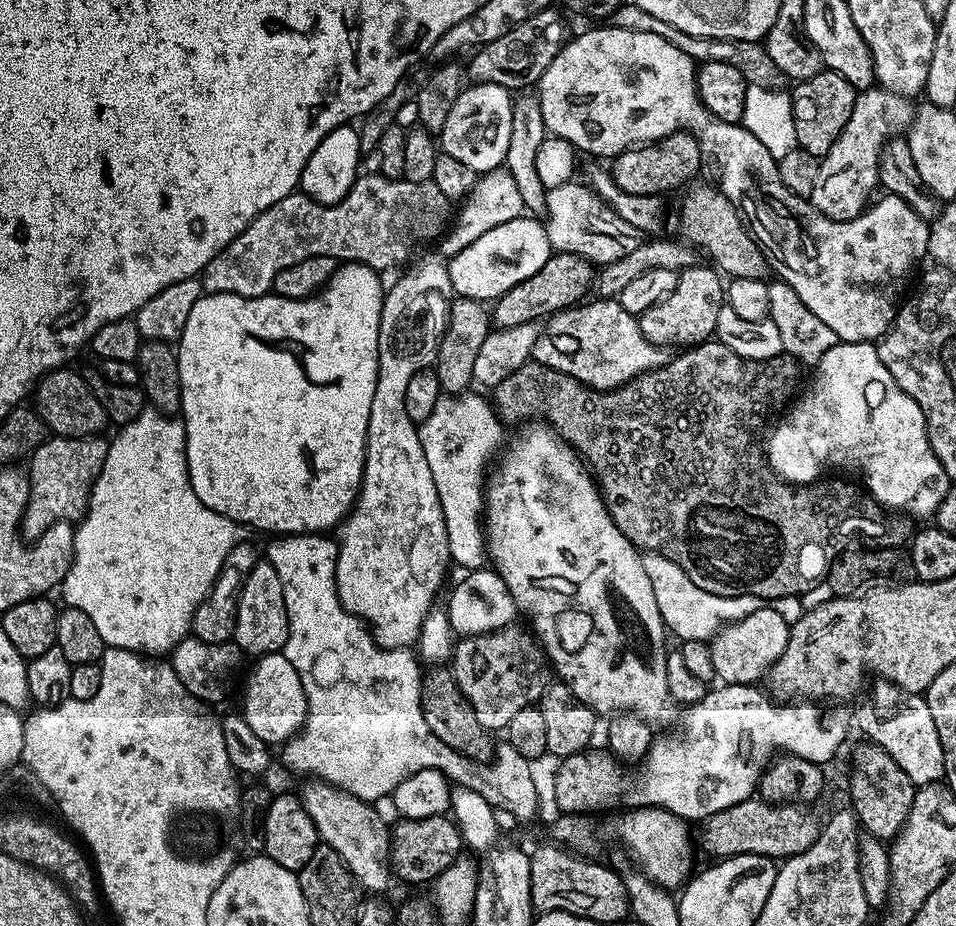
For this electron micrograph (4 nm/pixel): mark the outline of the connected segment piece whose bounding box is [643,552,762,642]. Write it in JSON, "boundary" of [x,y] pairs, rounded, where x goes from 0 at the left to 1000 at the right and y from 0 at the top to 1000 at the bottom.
{"boundary":[[[674,596],[673,602],[680,633],[684,633],[684,646],[688,646],[688,659],[695,668],[695,677],[702,686],[704,683],[708,687],[708,692],[744,692],[757,675],[772,672],[797,654],[791,644],[752,644],[726,633],[726,629],[722,629],[722,624],[708,609],[689,596]]]}

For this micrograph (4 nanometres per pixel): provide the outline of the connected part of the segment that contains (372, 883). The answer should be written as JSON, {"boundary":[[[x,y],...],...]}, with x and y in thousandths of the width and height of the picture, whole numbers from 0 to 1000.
{"boundary":[[[322,844],[318,852],[313,852],[312,859],[336,908],[356,923],[376,958],[381,961],[386,959],[389,965],[404,962],[406,954],[412,950],[412,942],[408,936],[408,894],[389,874],[392,871],[386,865],[377,864],[370,857],[338,844]]]}

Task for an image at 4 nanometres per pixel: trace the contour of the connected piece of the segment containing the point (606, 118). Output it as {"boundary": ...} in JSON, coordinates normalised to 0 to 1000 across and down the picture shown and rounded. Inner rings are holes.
{"boundary":[[[619,28],[616,35],[611,35],[608,39],[599,38],[594,46],[591,48],[590,53],[584,58],[584,63],[579,63],[579,67],[575,67],[575,71],[571,71],[571,80],[567,80],[563,92],[563,103],[567,114],[569,137],[576,146],[600,149],[601,159],[608,165],[616,164],[619,168],[636,168],[635,171],[643,171],[649,165],[654,164],[656,160],[681,156],[682,152],[691,151],[706,143],[721,143],[732,154],[732,161],[736,167],[735,180],[738,186],[745,189],[742,190],[744,198],[748,199],[755,210],[759,210],[763,218],[774,228],[775,233],[778,234],[782,243],[783,251],[787,252],[787,256],[795,262],[804,282],[810,286],[811,293],[812,289],[816,293],[816,296],[814,296],[815,301],[825,307],[826,311],[838,322],[840,329],[857,347],[862,348],[865,352],[868,352],[869,356],[872,356],[872,361],[876,362],[879,369],[884,371],[906,371],[919,368],[921,364],[929,359],[934,346],[937,344],[937,335],[941,332],[944,321],[947,319],[946,306],[949,305],[950,297],[953,296],[958,281],[968,280],[971,276],[972,239],[965,238],[952,221],[944,218],[944,214],[930,210],[923,211],[924,213],[921,217],[917,215],[915,219],[905,225],[899,233],[894,233],[891,238],[869,238],[864,235],[864,231],[860,231],[849,221],[848,215],[831,210],[820,200],[816,191],[814,174],[805,166],[805,162],[801,162],[801,158],[797,158],[797,153],[793,153],[793,149],[789,149],[789,145],[785,145],[785,140],[778,138],[777,133],[760,134],[755,132],[736,113],[732,108],[731,99],[728,97],[729,77],[729,66],[723,65],[713,54],[709,54],[709,50],[697,45],[697,41],[692,41],[688,37],[676,37],[672,32],[655,32],[654,30],[641,30],[639,28]]]}

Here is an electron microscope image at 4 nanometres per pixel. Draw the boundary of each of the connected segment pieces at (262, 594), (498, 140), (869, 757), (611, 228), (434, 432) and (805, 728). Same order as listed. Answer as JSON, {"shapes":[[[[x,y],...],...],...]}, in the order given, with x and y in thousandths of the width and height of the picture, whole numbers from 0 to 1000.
{"shapes":[[[[269,607],[255,625],[251,634],[251,643],[247,645],[247,675],[243,681],[245,694],[252,705],[271,711],[296,701],[301,688],[301,664],[299,663],[299,646],[295,637],[295,624],[291,624],[291,616],[279,607]]],[[[499,91],[486,94],[479,102],[467,132],[458,144],[458,156],[463,167],[479,171],[499,188],[518,186],[527,177],[533,158],[537,100],[520,91]]],[[[903,801],[891,816],[891,839],[887,842],[887,860],[891,863],[890,876],[895,878],[899,893],[909,903],[932,909],[944,896],[952,879],[959,849],[948,838],[948,833],[927,810],[911,801]]],[[[595,197],[572,204],[571,243],[578,269],[583,273],[595,272],[607,275],[623,287],[640,285],[646,279],[659,274],[659,270],[672,262],[672,252],[663,244],[654,242],[653,237],[645,232],[639,234],[640,243],[636,239],[636,221],[626,218],[623,208],[617,205],[614,198],[603,198]]],[[[488,421],[480,427],[461,427],[458,438],[437,461],[441,486],[446,486],[446,500],[450,503],[450,512],[454,512],[454,525],[458,525],[458,542],[462,542],[462,555],[467,564],[467,581],[469,598],[474,610],[484,616],[497,616],[508,609],[508,510],[510,492],[515,492],[524,483],[529,467],[526,467],[525,455],[519,442],[501,428],[498,421]]],[[[757,739],[756,741],[746,742],[738,751],[734,753],[730,759],[723,761],[719,766],[720,769],[711,778],[711,799],[690,799],[687,798],[682,807],[678,809],[677,816],[668,822],[667,829],[669,835],[665,838],[665,843],[661,847],[661,855],[657,855],[653,860],[653,864],[657,870],[664,869],[666,873],[676,873],[685,870],[695,873],[699,877],[703,877],[706,881],[710,881],[717,888],[735,888],[742,881],[751,879],[751,875],[759,875],[764,870],[772,870],[772,866],[788,863],[789,856],[792,854],[795,846],[795,837],[798,836],[800,829],[808,824],[813,814],[823,814],[825,816],[834,816],[835,819],[843,819],[847,823],[859,827],[865,826],[865,821],[870,821],[874,816],[874,811],[879,808],[879,802],[883,799],[883,782],[874,773],[858,773],[858,769],[853,759],[849,758],[813,758],[802,746],[794,747],[794,742],[785,739]]]]}

